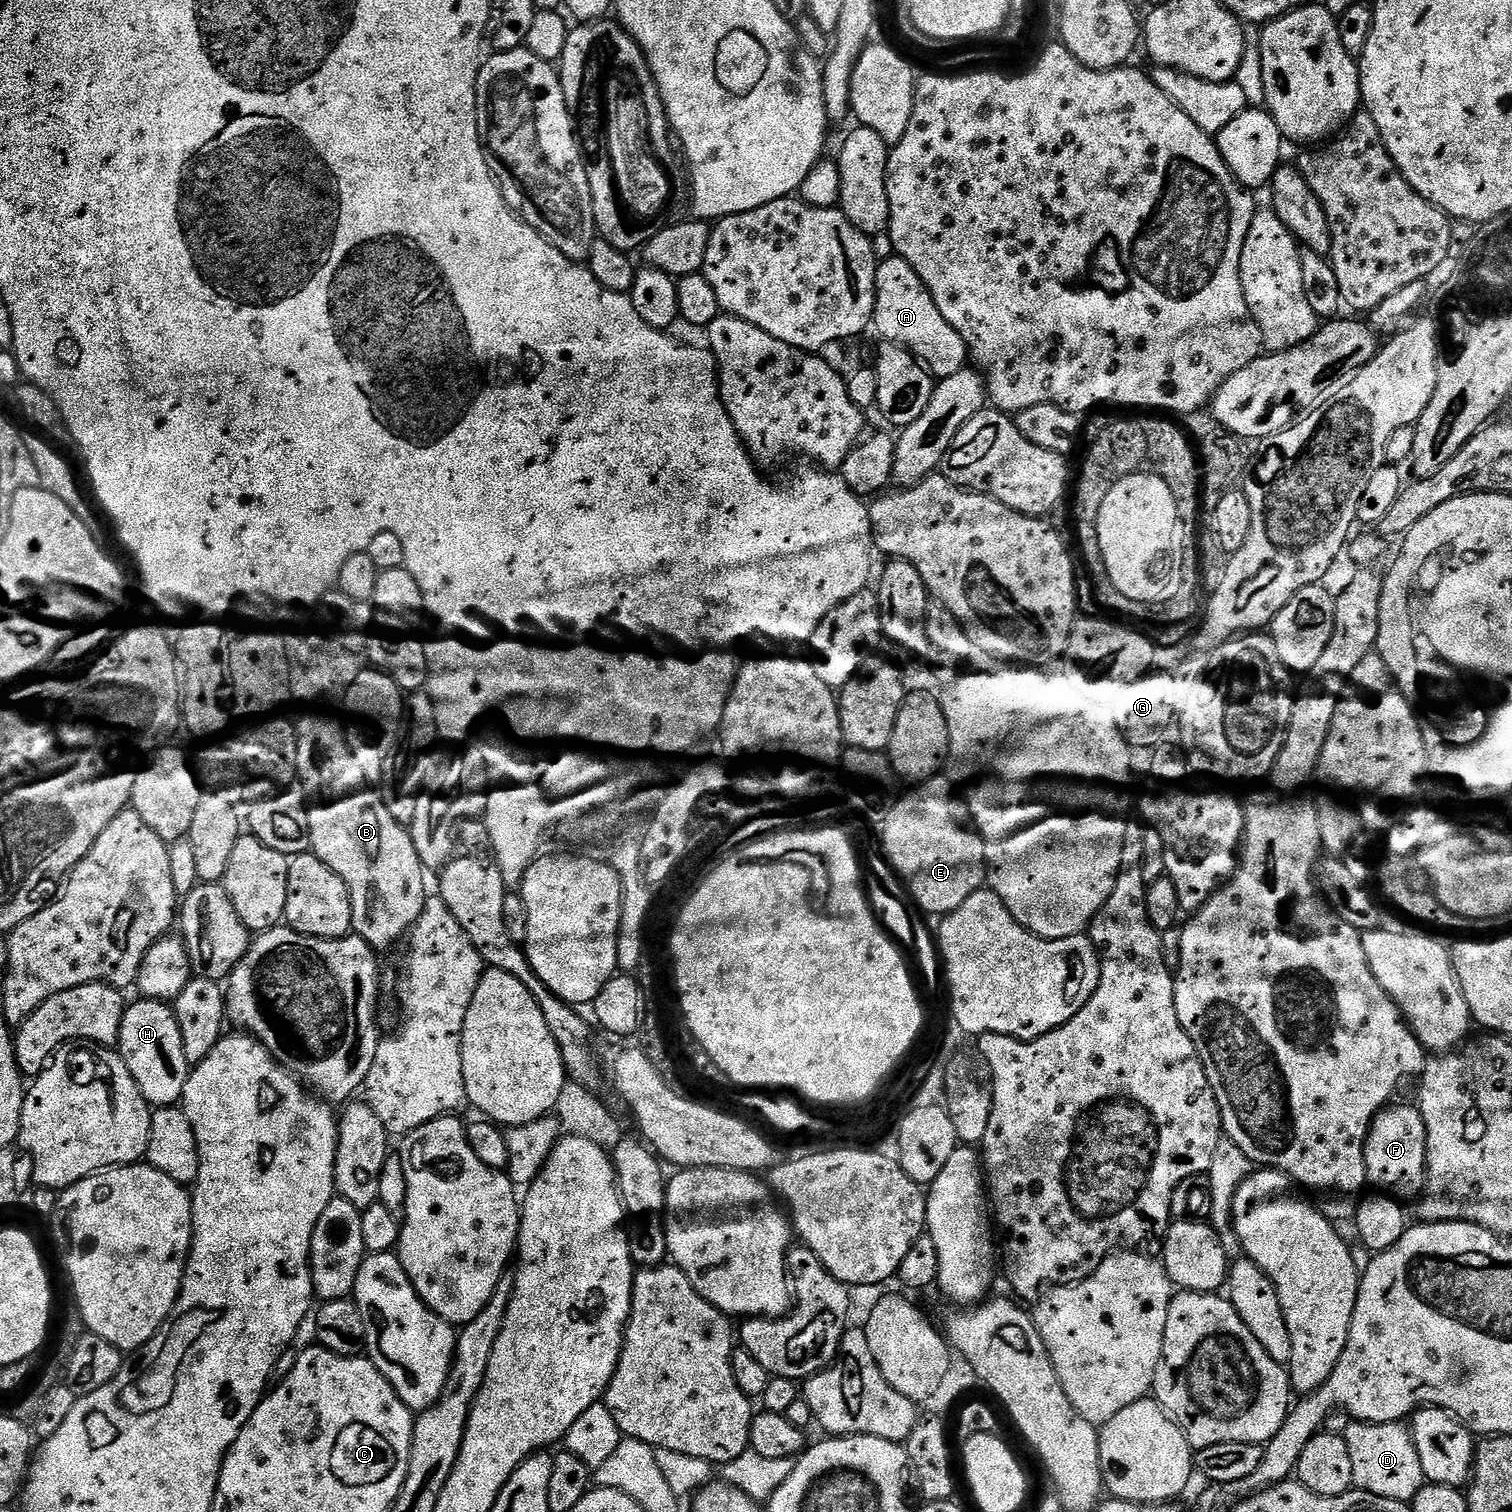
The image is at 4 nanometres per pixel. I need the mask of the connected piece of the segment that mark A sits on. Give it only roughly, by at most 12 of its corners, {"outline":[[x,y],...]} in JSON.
{"outline":[[895,254],[876,266],[874,328],[936,375],[968,345]]}

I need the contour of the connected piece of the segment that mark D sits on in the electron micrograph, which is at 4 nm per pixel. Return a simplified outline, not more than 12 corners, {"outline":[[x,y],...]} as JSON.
{"outline":[[1352,1422],[1353,1485],[1411,1502],[1426,1483],[1403,1423]]}

